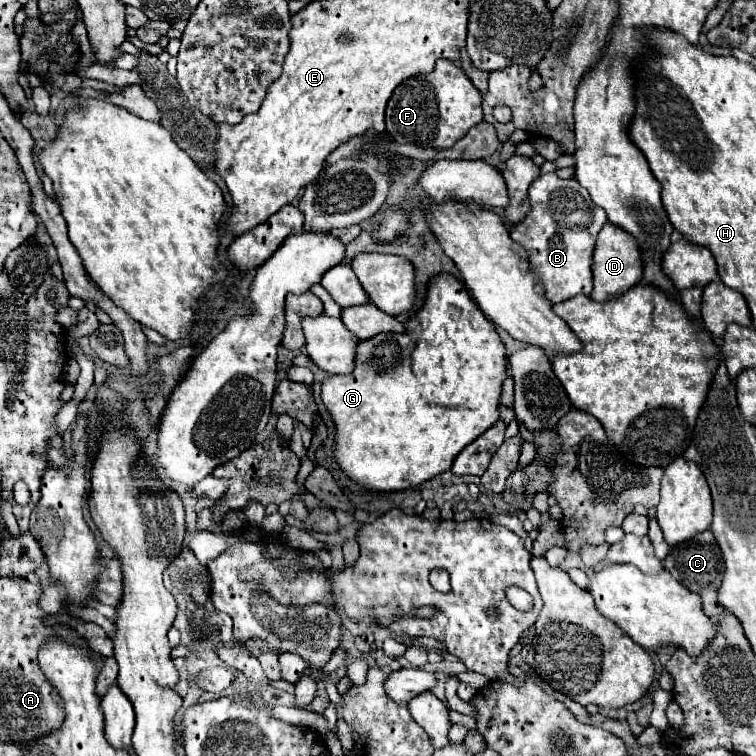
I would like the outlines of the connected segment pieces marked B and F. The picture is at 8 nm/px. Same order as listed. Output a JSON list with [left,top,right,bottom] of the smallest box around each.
[[510,174,606,304],[386,60,482,148]]

